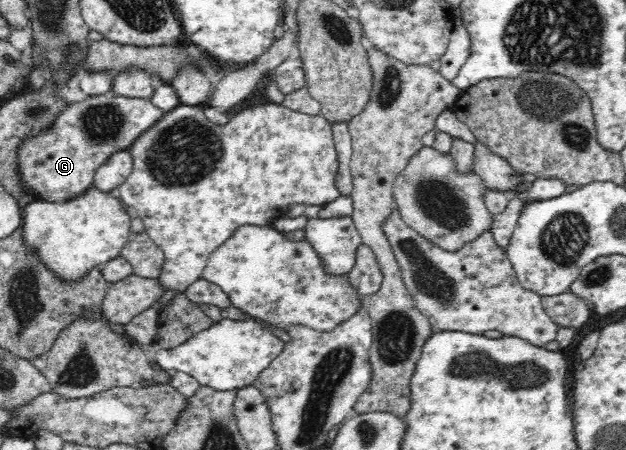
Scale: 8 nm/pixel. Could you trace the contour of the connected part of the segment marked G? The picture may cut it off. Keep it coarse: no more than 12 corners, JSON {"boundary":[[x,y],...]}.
{"boundary":[[111,94],[64,103],[18,143],[24,189],[77,198],[165,115]]}

